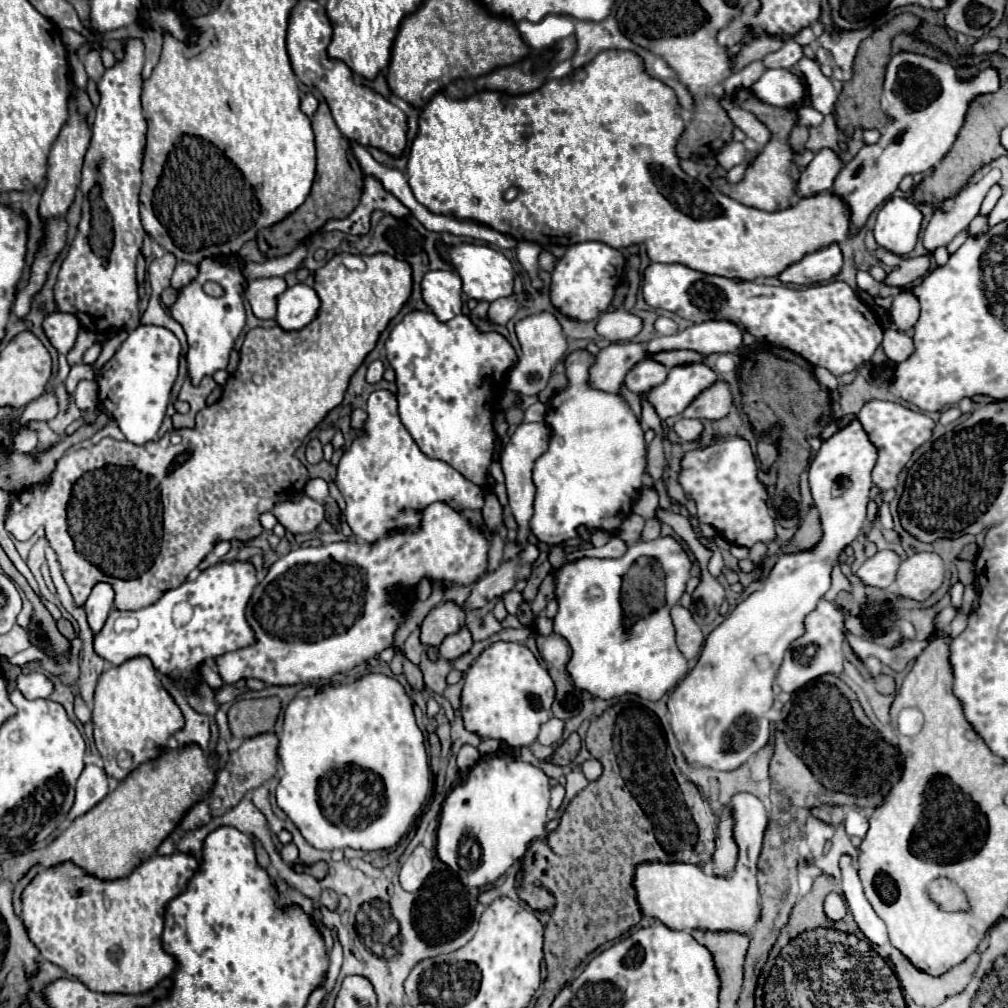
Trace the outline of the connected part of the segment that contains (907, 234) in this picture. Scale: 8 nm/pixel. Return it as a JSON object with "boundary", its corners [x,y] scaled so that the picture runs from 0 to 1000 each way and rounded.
{"boundary":[[[881,196],[871,208],[867,234],[871,244],[895,254],[907,248],[915,224],[915,210],[899,196]]]}

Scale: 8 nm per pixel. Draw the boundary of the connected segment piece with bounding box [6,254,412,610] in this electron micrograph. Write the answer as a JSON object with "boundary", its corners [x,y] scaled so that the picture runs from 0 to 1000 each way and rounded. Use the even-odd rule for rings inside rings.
{"boundary":[[[333,252],[329,258],[325,258],[319,266],[312,270],[313,272],[312,288],[319,300],[317,304],[319,312],[315,312],[300,327],[282,329],[278,323],[250,325],[244,331],[244,337],[238,345],[238,361],[234,369],[220,383],[218,397],[196,409],[192,425],[179,427],[179,433],[181,433],[179,442],[167,442],[165,438],[147,438],[147,440],[135,442],[129,438],[103,435],[95,442],[63,450],[63,454],[58,456],[56,466],[52,468],[48,484],[36,480],[32,484],[26,482],[24,486],[12,490],[12,502],[6,514],[6,526],[16,536],[26,536],[40,522],[44,522],[46,534],[58,550],[63,573],[77,601],[85,597],[95,577],[109,577],[115,587],[117,605],[145,603],[153,599],[155,595],[159,595],[163,587],[177,583],[187,573],[187,569],[192,563],[196,563],[196,560],[210,548],[210,544],[218,536],[232,534],[242,540],[252,536],[254,532],[262,528],[258,520],[258,510],[268,508],[274,498],[292,496],[296,490],[300,490],[302,480],[306,478],[306,466],[292,452],[292,448],[300,442],[308,427],[313,421],[317,421],[317,417],[339,399],[349,371],[361,359],[363,351],[373,343],[377,329],[397,310],[397,306],[401,304],[409,288],[409,268],[403,260],[393,258],[391,254],[385,254],[385,252],[361,254],[361,260],[365,262],[361,270],[349,270],[339,262],[339,252]],[[129,462],[139,468],[127,468]],[[97,464],[107,464],[107,468],[111,468],[111,480],[115,488],[113,496],[155,496],[155,500],[159,500],[161,496],[161,508],[163,508],[161,542],[159,542],[159,548],[151,563],[135,571],[135,575],[115,575],[115,569],[121,567],[119,556],[103,558],[103,563],[99,563],[91,560],[89,556],[85,556],[83,552],[79,552],[67,528],[65,510],[67,510],[67,498],[71,492],[71,484],[81,470],[97,466]]]}

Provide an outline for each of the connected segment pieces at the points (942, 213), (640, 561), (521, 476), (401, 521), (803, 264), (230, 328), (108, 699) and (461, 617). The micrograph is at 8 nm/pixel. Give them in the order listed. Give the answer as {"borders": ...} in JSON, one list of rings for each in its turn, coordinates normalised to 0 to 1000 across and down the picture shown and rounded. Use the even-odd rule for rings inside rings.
{"borders":[[[[984,167],[970,183],[956,185],[950,194],[937,198],[933,204],[929,204],[927,214],[915,232],[917,246],[929,248],[931,244],[938,244],[950,230],[958,228],[960,222],[970,214],[978,190],[990,179],[992,179],[992,171]]],[[[655,532],[645,538],[631,538],[617,554],[575,554],[571,558],[560,560],[550,567],[554,595],[550,627],[560,631],[567,641],[563,669],[573,683],[599,694],[619,688],[633,688],[641,694],[655,694],[675,677],[675,673],[681,671],[683,661],[669,635],[665,603],[679,589],[685,563],[687,558],[679,544],[669,534]]],[[[530,419],[530,421],[514,421],[506,438],[502,440],[500,448],[498,448],[498,466],[502,472],[502,486],[504,486],[504,498],[508,504],[508,510],[512,514],[512,518],[516,520],[514,526],[514,540],[522,540],[524,534],[524,518],[528,514],[528,500],[530,500],[530,490],[532,490],[532,482],[528,476],[528,460],[534,452],[538,452],[544,446],[544,437],[546,437],[546,427],[542,423],[542,419]]],[[[371,387],[365,393],[363,409],[365,409],[365,417],[361,421],[361,433],[353,435],[349,438],[349,442],[341,446],[337,460],[335,460],[335,470],[333,470],[335,486],[339,488],[341,498],[343,498],[343,518],[349,524],[353,534],[369,540],[369,538],[381,534],[381,530],[385,532],[391,526],[395,526],[395,528],[413,526],[413,522],[417,524],[417,512],[419,512],[421,504],[429,498],[442,498],[452,508],[476,506],[480,502],[482,488],[490,486],[490,480],[492,480],[490,474],[484,470],[482,482],[468,480],[464,474],[460,474],[454,466],[450,466],[442,458],[425,454],[421,448],[417,448],[415,440],[409,437],[409,433],[397,419],[393,391],[389,391],[387,387]]],[[[831,242],[800,252],[794,260],[782,264],[772,276],[784,282],[810,282],[827,276],[835,268],[835,250]]],[[[224,254],[222,260],[218,256],[202,256],[196,264],[196,274],[177,290],[175,300],[171,302],[171,315],[181,321],[187,333],[187,369],[192,381],[196,381],[202,373],[210,373],[214,367],[222,367],[226,363],[228,347],[236,331],[244,321],[244,306],[242,306],[242,284],[244,276],[238,268],[236,254]],[[204,278],[216,280],[222,286],[218,296],[210,296],[200,288]]],[[[135,651],[119,661],[111,661],[101,667],[93,688],[91,718],[93,736],[103,754],[105,768],[113,770],[115,774],[123,774],[129,768],[129,764],[159,748],[167,732],[183,720],[183,712],[177,698],[161,681],[157,667],[153,659],[147,655],[147,651]],[[121,744],[125,744],[131,750],[129,762],[121,762],[117,758],[117,746]]],[[[440,597],[431,601],[419,617],[417,635],[427,641],[435,641],[442,631],[452,629],[462,615],[462,607],[452,597]]]]}

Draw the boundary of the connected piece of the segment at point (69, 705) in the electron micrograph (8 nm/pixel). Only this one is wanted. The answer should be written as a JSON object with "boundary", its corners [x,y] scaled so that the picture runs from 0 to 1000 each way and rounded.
{"boundary":[[[58,675],[58,679],[54,679],[52,690],[48,690],[48,692],[52,692],[52,694],[54,694],[54,696],[58,696],[58,698],[62,698],[62,700],[65,702],[65,706],[67,706],[69,714],[73,714],[73,716],[79,720],[77,712],[73,710],[73,688],[71,688],[69,679],[62,679],[62,677]]]}

